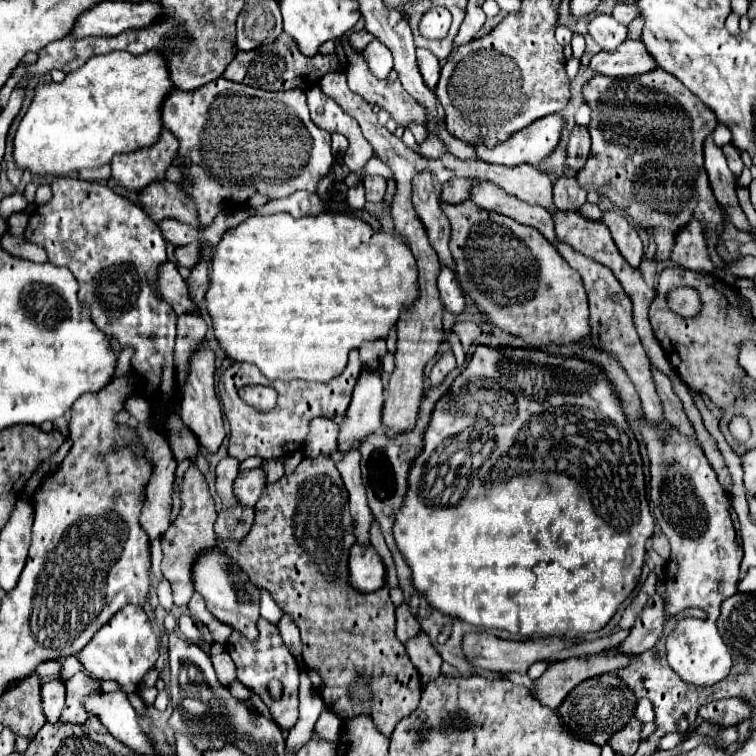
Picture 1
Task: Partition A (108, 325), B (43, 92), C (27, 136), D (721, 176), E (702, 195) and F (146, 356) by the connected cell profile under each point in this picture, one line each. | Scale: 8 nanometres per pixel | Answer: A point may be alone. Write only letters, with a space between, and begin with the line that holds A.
A F
B C
D
E

